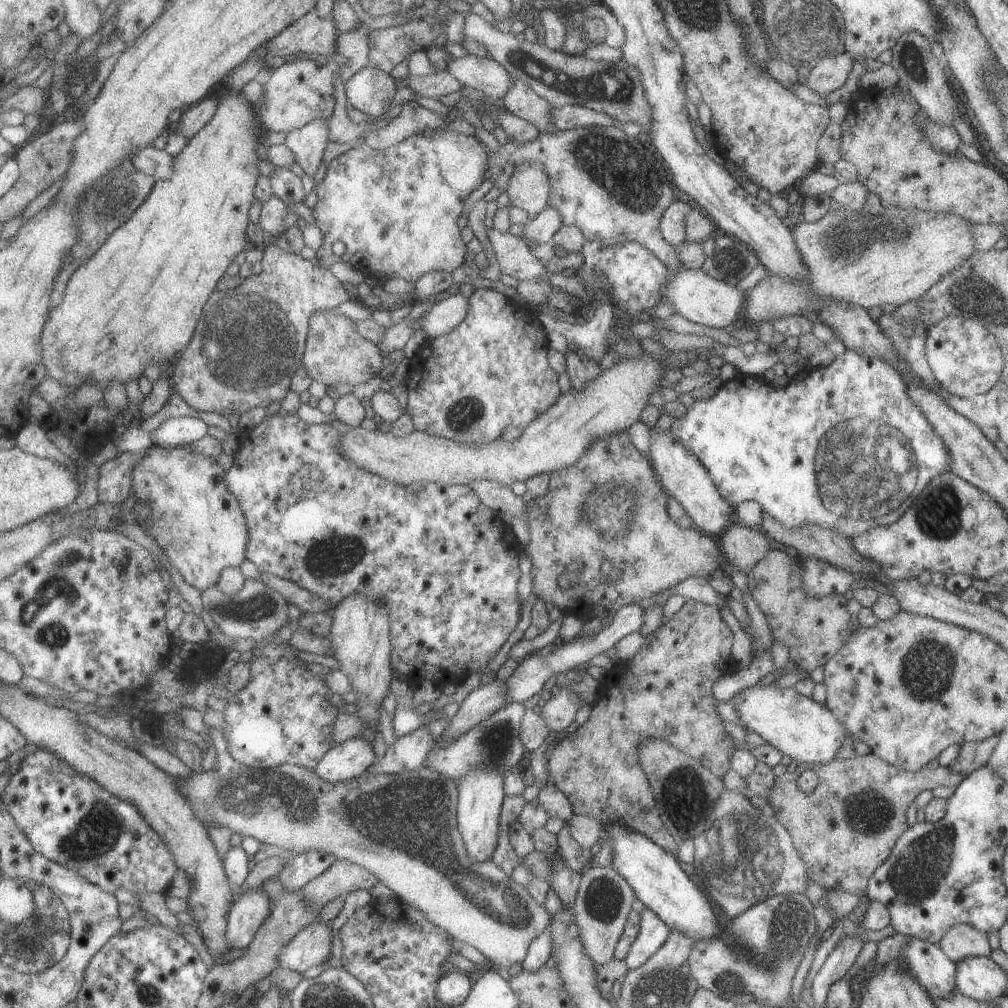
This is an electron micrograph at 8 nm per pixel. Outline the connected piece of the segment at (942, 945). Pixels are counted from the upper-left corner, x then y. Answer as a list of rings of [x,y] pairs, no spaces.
[[[963,923],[948,928],[937,945],[954,963],[966,956],[989,957],[991,952],[987,943],[987,934]]]

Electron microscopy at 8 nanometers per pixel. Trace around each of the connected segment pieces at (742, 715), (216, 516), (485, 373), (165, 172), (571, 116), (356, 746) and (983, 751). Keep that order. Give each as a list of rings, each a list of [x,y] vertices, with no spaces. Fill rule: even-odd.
[[[755,683],[734,694],[728,703],[739,718],[738,724],[747,732],[755,732],[764,742],[772,745],[781,755],[789,756],[798,763],[823,764],[833,760],[837,748],[845,738],[844,726],[819,703],[800,695],[793,687],[778,687]]]
[[[148,445],[145,454],[131,470],[131,496],[138,502],[149,502],[151,518],[145,524],[146,533],[159,546],[166,560],[181,574],[184,582],[200,592],[216,584],[225,567],[238,567],[244,558],[248,530],[237,499],[228,491],[225,472],[216,457],[167,445]]]
[[[475,289],[468,297],[468,309],[461,322],[447,334],[424,341],[417,352],[408,359],[408,372],[405,379],[407,403],[405,413],[412,420],[415,431],[423,431],[430,435],[437,435],[456,443],[487,443],[500,436],[502,428],[511,424],[525,426],[529,421],[537,418],[549,408],[560,395],[557,387],[557,375],[548,363],[548,340],[545,329],[540,325],[537,312],[530,310],[525,305],[515,304],[494,289]]]
[[[149,145],[135,150],[133,156],[129,156],[128,160],[137,171],[152,176],[156,181],[168,179],[171,176],[172,158],[163,149],[158,150]]]
[[[577,105],[551,106],[550,119],[557,131],[568,131],[577,127],[611,127],[613,119],[605,113]]]
[[[353,737],[333,745],[313,770],[330,783],[349,781],[367,772],[374,760],[370,744],[363,737]]]
[[[999,734],[989,736],[982,741],[962,744],[958,756],[951,761],[949,768],[967,776],[971,771],[986,764],[991,751],[995,748]]]

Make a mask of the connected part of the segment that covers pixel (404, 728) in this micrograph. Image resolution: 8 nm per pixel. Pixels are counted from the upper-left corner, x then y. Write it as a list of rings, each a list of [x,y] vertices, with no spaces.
[[[392,678],[389,680],[389,691],[393,693],[396,699],[396,706],[392,714],[392,728],[395,738],[414,730],[419,725],[428,724],[427,719],[418,715],[411,708],[412,689],[405,681]]]

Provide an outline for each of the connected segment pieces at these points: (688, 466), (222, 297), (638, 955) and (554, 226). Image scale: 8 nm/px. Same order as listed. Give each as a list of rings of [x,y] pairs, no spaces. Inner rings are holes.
[[[650,430],[648,456],[653,472],[667,497],[673,497],[687,512],[695,528],[717,538],[734,520],[734,509],[720,494],[710,479],[708,470],[671,434],[670,430],[657,433]]]
[[[272,195],[262,203],[258,226],[269,240],[261,247],[263,254],[261,272],[243,277],[234,288],[226,291],[214,290],[203,305],[202,316],[195,325],[190,341],[181,350],[175,362],[171,384],[176,392],[197,412],[215,414],[237,413],[251,410],[255,406],[266,407],[271,402],[282,402],[289,392],[290,378],[302,364],[302,354],[306,345],[309,317],[315,311],[329,311],[345,300],[349,300],[346,287],[327,267],[317,265],[292,252],[279,249],[272,243],[278,234],[283,236],[285,214],[289,211],[286,204]]]
[[[644,906],[640,912],[637,936],[629,945],[624,961],[629,969],[641,966],[667,938],[669,927],[653,911]]]
[[[546,206],[539,214],[528,219],[521,238],[527,246],[532,243],[548,243],[562,225],[562,218],[556,208]]]

